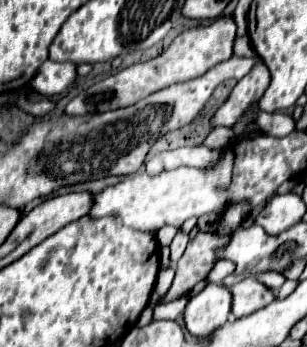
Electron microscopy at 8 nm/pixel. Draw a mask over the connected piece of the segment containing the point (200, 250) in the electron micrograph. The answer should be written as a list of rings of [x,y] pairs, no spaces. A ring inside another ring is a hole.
[[[201,231],[193,241],[189,241],[183,257],[177,263],[175,281],[173,281],[169,293],[161,301],[157,301],[157,305],[183,297],[199,281],[203,281],[207,277],[207,273],[211,271],[213,263],[217,261],[215,247],[225,247],[229,243],[229,237],[231,235],[213,235],[213,233]]]

